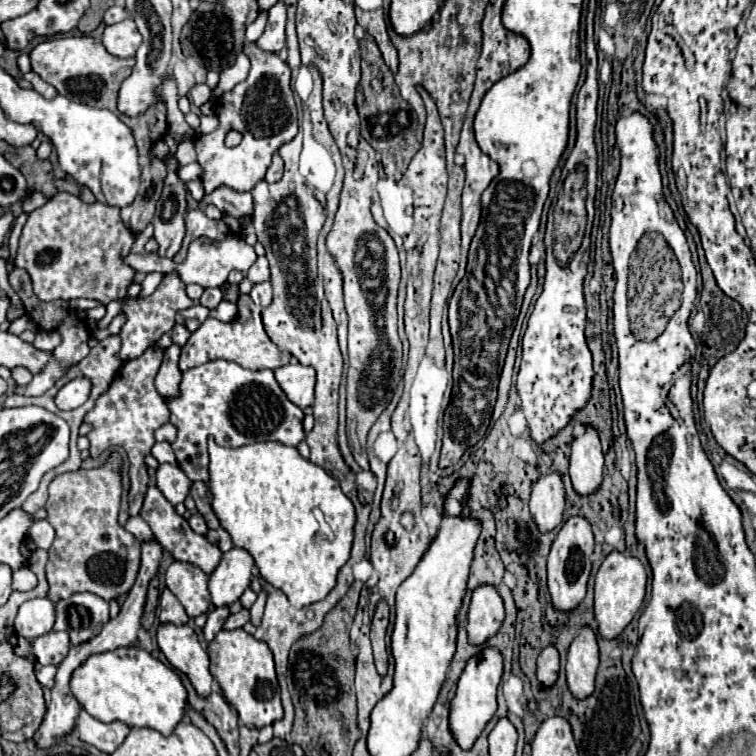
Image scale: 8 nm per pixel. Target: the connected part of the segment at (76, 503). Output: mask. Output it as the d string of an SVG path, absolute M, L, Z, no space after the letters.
M111 451L109 459L101 467L93 469L77 469L71 473L57 475L49 485L49 499L45 503L47 521L55 529L55 541L49 549L49 561L47 561L47 581L49 581L49 599L59 601L67 599L73 593L89 591L105 601L111 601L113 597L125 595L137 577L139 571L139 557L141 557L141 543L125 531L117 523L119 503L121 503L121 467L123 459L117 451Z

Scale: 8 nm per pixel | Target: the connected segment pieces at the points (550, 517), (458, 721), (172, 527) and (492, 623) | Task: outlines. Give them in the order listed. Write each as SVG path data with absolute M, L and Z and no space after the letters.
M559 473L541 475L531 491L531 515L541 531L555 529L565 511L565 487Z
M483 647L483 651L475 657L471 657L461 673L457 695L451 701L451 731L457 739L457 743L463 749L469 749L475 739L481 735L483 727L489 723L489 719L497 711L497 687L503 675L503 655L495 647Z
M153 485L153 487L147 489L145 503L143 503L143 509L141 509L141 517L149 523L153 535L157 537L157 541L161 543L161 547L163 547L165 551L169 551L177 561L191 563L191 565L203 569L203 573L207 573L207 575L219 565L219 561L221 561L221 551L219 551L219 547L211 545L205 535L195 533L195 531L189 527L189 523L175 511L175 507L163 497L163 493L159 493L157 485Z
M481 585L473 591L471 607L469 607L469 623L467 633L469 641L475 645L485 643L493 637L505 619L503 599L493 585Z

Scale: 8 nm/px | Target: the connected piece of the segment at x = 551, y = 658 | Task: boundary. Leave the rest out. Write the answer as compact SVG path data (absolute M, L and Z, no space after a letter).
M547 645L539 659L537 659L537 675L539 675L539 681L543 683L543 687L551 687L557 679L557 671L559 671L559 651L555 649L555 645Z

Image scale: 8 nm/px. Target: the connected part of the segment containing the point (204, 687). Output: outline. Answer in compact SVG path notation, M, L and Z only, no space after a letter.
M159 625L157 643L167 661L185 673L199 697L211 695L213 675L209 673L209 655L201 647L195 631L189 625Z

